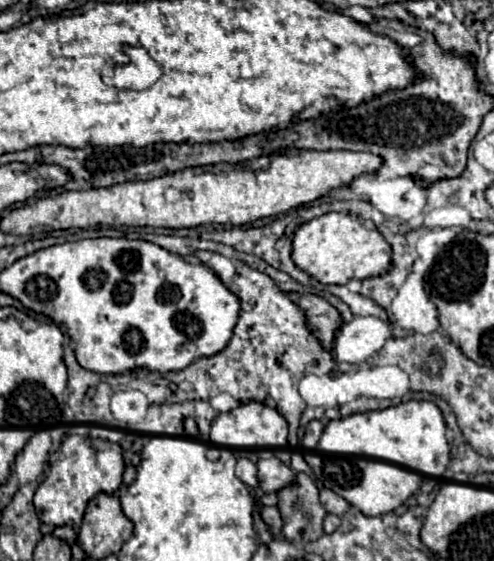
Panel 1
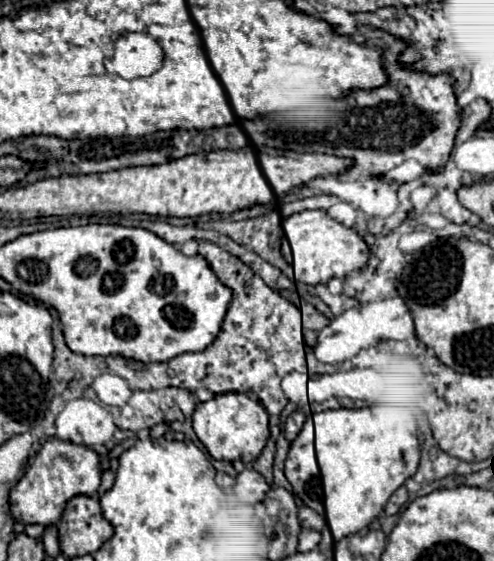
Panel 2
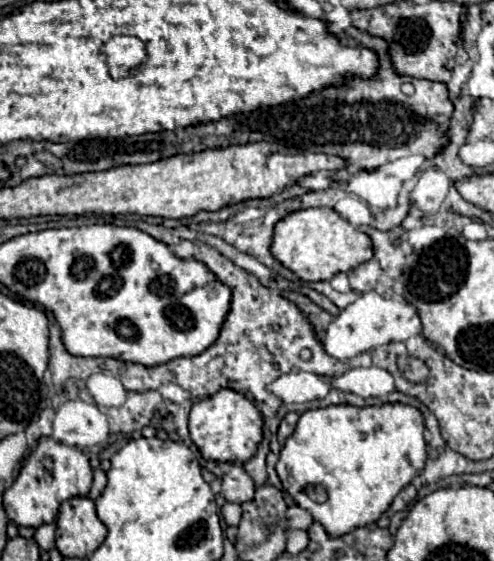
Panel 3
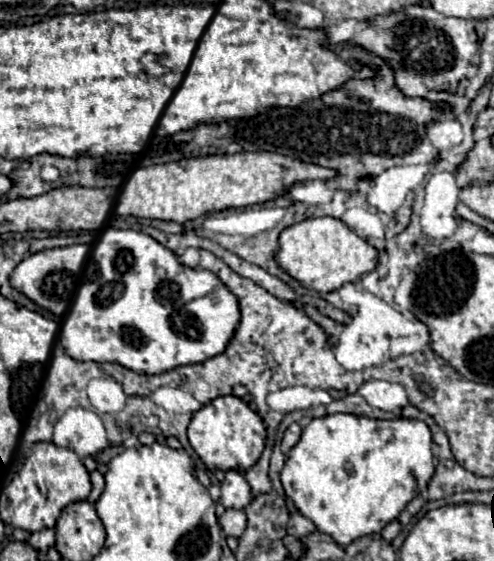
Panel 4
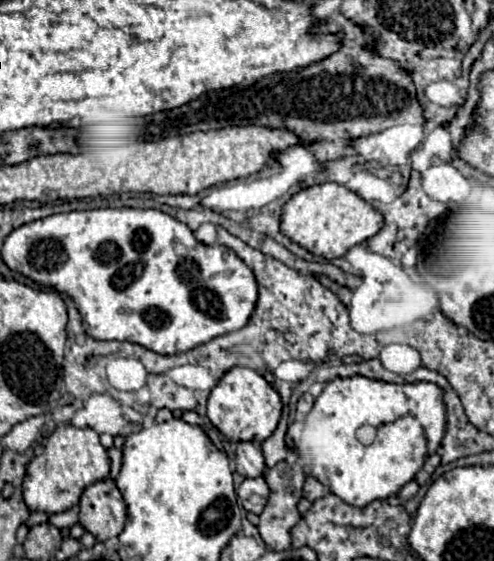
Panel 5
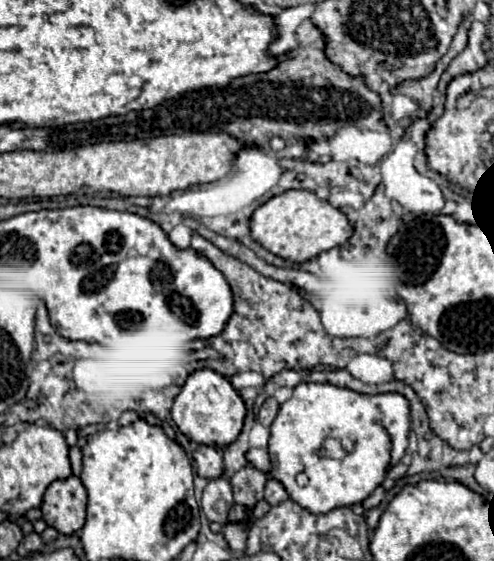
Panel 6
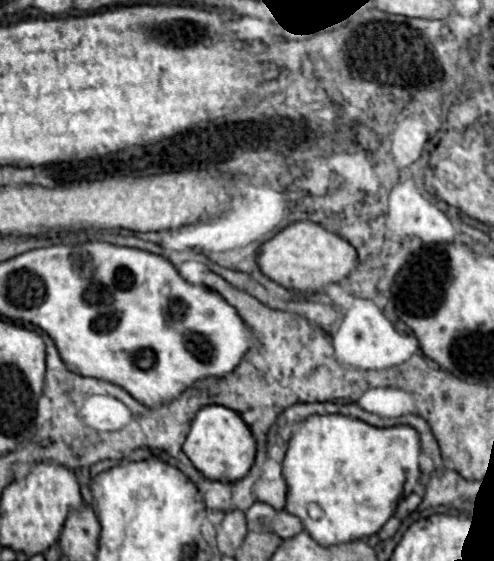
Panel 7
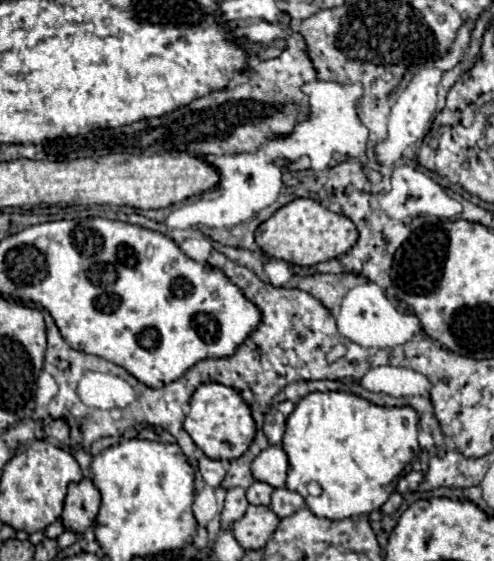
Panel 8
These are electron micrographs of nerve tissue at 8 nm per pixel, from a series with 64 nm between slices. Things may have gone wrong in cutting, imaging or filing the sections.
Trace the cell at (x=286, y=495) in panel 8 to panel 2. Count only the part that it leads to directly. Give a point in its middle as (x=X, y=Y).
(x=309, y=519)

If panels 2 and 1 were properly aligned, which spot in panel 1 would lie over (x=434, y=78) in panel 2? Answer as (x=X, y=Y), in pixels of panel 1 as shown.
(x=443, y=71)

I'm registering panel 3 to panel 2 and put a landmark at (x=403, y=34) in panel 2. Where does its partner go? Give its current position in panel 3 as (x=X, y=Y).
(x=406, y=33)

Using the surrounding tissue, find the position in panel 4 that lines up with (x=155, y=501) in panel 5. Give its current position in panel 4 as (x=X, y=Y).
(x=132, y=525)

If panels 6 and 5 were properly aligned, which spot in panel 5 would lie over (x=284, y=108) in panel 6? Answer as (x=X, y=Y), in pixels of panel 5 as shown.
(x=309, y=101)

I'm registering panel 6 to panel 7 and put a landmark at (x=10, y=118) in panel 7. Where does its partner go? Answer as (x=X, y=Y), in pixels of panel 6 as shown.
(x=3, y=79)

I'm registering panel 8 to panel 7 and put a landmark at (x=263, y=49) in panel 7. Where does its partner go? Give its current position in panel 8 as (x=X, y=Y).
(x=266, y=27)

